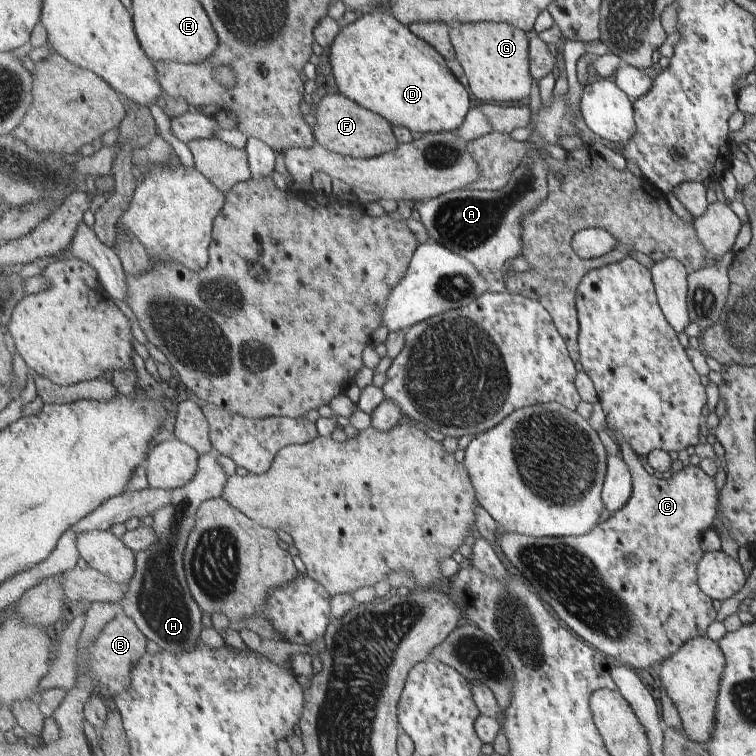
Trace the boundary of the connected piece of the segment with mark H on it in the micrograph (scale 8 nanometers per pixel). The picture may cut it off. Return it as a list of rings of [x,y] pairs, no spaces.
[[[215,448],[201,454],[196,475],[184,487],[171,490],[171,502],[153,515],[153,528],[160,539],[136,555],[135,578],[123,600],[125,614],[133,618],[141,632],[161,649],[183,652],[201,639],[203,614],[188,585],[184,554],[199,508],[206,500],[221,497],[228,483],[229,477],[219,464],[219,454]]]

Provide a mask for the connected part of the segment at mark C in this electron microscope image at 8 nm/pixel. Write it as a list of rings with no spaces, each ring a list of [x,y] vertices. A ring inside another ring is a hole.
[[[614,432],[614,435],[611,436],[616,441],[619,451],[624,457],[625,462],[627,462],[627,466],[630,467],[631,476],[634,479],[634,493],[631,496],[630,502],[627,502],[627,505],[622,510],[612,514],[588,534],[582,536],[533,537],[527,534],[520,534],[519,532],[508,533],[506,530],[501,531],[498,538],[498,550],[510,568],[527,580],[538,592],[538,595],[546,605],[555,614],[559,614],[567,622],[567,627],[571,626],[575,633],[586,643],[602,651],[605,655],[613,657],[622,665],[630,665],[634,668],[658,667],[661,662],[667,661],[667,658],[678,652],[688,641],[691,641],[693,638],[706,637],[710,627],[717,620],[717,610],[713,606],[714,599],[707,596],[703,592],[702,587],[699,586],[698,567],[699,562],[702,562],[703,556],[706,554],[702,546],[703,534],[706,534],[707,530],[715,527],[714,523],[718,518],[717,502],[720,502],[719,490],[717,490],[715,478],[707,474],[699,465],[693,466],[691,464],[674,475],[665,475],[663,478],[657,478],[657,476],[653,476],[653,474],[649,474],[645,470],[641,458],[635,454],[635,450],[629,446],[629,442],[625,442],[621,438],[621,434]],[[631,557],[635,561],[633,566],[627,565],[627,560]]]

